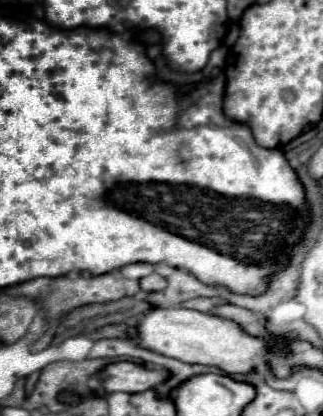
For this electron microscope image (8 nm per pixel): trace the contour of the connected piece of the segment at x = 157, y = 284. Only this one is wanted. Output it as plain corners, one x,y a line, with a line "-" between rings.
152,273
152,275
148,275
148,277
142,277
142,279
140,279
140,289
142,289
142,291
146,291
146,293
162,291
164,287
166,287
166,279
164,279
164,277
160,277
160,275
156,275
156,273

